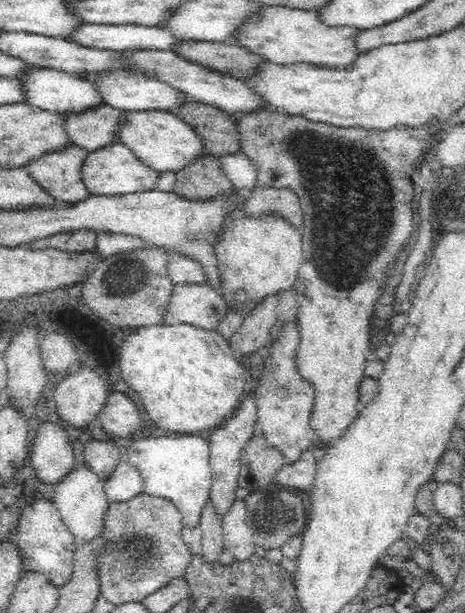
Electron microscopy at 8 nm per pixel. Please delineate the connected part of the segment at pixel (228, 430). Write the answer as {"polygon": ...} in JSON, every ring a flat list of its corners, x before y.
{"polygon":[[252,390,244,395,240,404,233,412,233,418,225,422,223,428,215,429,211,434,211,438,207,438,209,445,210,466,213,470,213,483,210,491,210,501,212,502,213,511,218,518,223,521,227,516,227,512,231,510,231,506,235,504,235,490,238,487,238,479,240,476,240,458,241,450,245,446,245,442,249,441,251,434,258,430,257,427,257,407,253,401]]}

